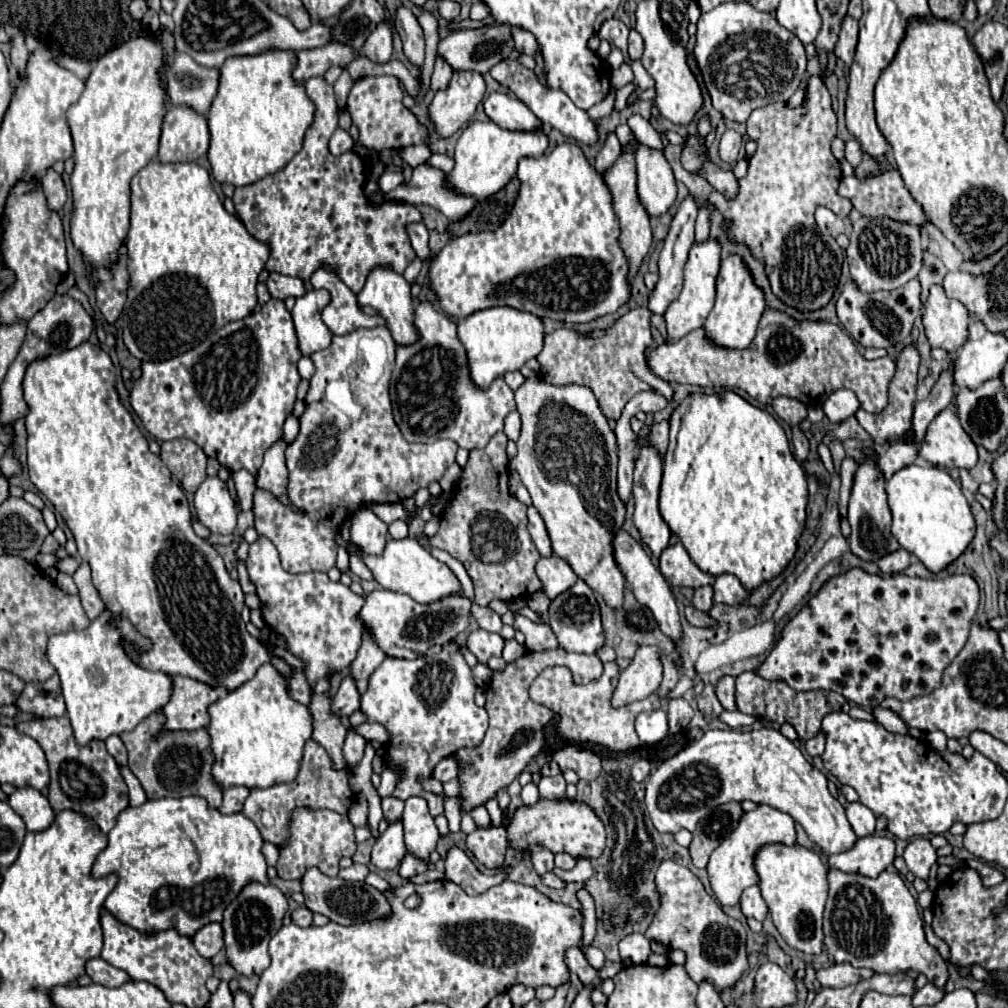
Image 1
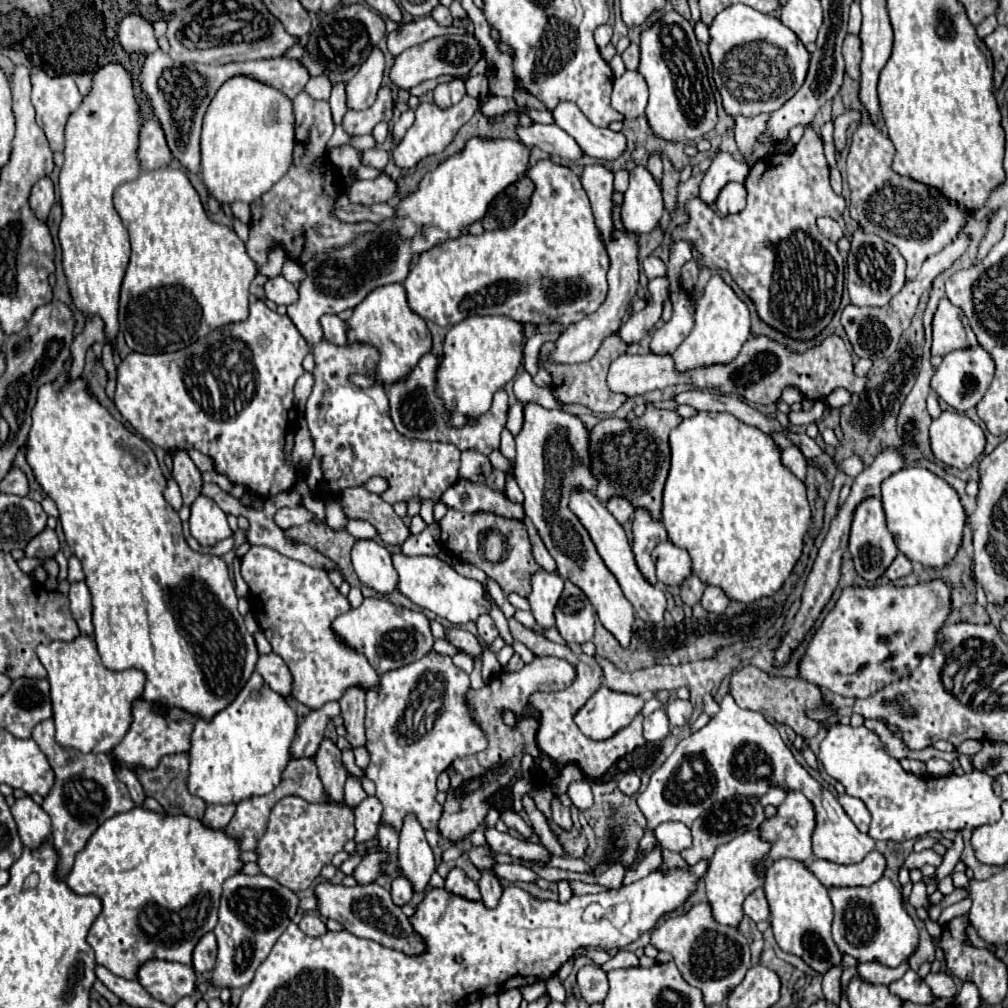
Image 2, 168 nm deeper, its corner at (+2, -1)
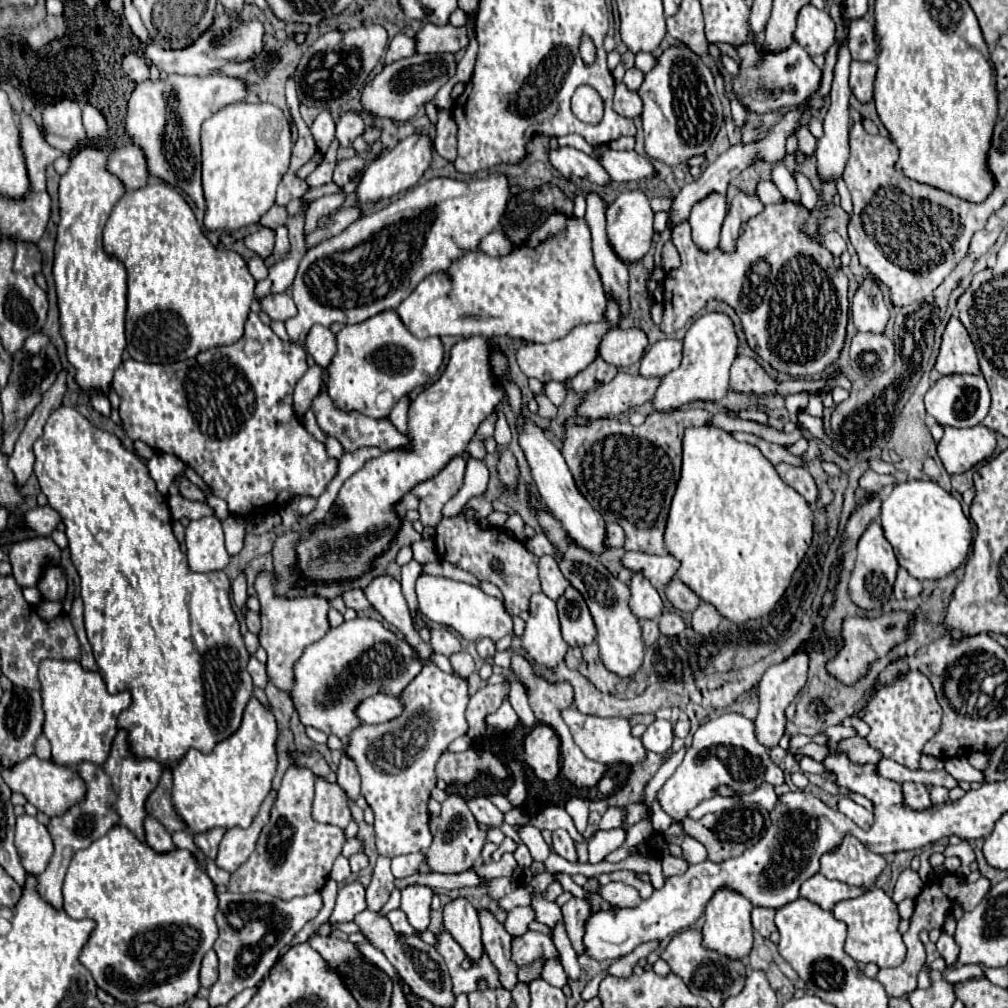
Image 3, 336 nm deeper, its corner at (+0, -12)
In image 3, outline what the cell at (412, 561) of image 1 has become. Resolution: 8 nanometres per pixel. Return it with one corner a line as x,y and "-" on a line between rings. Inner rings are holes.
419,574
417,582
415,582
415,590
417,590
421,614
435,624
443,624
447,628
453,628
465,640
477,642
485,636
493,638
493,640
501,640
507,632
513,630
511,616
505,612
503,604
497,598
485,594
477,586
457,582
457,580
449,580
449,578

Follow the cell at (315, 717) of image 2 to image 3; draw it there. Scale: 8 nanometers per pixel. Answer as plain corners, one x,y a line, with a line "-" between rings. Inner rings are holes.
295,764
287,768
277,792
277,802
271,810
271,820
261,830
255,852
231,874
231,892
261,890
275,898
291,900
319,892
325,886
333,862
343,850
345,832
333,824
319,824
311,818
315,780
317,776
309,768
297,768

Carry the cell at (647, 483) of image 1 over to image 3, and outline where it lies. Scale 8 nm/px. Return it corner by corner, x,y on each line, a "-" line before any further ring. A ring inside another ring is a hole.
635,572
631,580
631,610
639,620
657,618
663,610
663,602
659,592
651,586
651,582
641,574

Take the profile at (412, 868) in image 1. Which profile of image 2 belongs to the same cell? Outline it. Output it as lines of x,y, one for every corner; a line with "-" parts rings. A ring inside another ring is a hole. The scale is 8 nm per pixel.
399,875
399,877
393,879
391,897
393,897
393,903
399,905
399,907
403,907
403,905
407,905
407,903
411,901
411,897
413,897
413,887
409,885
409,881
405,881
403,875

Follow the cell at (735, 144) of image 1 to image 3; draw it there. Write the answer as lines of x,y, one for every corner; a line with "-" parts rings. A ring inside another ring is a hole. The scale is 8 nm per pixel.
711,192
707,200
693,206
689,222
693,228
693,240
701,250
713,250
719,244
719,230
727,212
727,196

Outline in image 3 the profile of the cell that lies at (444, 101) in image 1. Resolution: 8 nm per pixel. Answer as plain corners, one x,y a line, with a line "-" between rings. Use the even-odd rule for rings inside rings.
411,134
405,140
401,140
389,154
385,154
383,158
377,158
363,174
363,180
357,188
357,196
359,196
359,204
365,202
377,202
389,196
395,196
399,192
409,190
411,186
415,186
419,182
419,178
425,174
425,170
431,166
433,162
433,140
427,134

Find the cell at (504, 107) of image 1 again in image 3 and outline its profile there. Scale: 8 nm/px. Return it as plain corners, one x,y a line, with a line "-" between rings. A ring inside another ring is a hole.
571,146
549,150
549,162
571,182
575,182
577,178
587,178
589,182
595,182
595,184
611,182
609,174
593,156
587,156

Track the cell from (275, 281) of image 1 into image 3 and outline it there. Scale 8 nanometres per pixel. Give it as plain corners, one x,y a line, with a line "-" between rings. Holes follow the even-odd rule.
271,294
271,296
265,296
261,300
261,308
267,312
267,316
271,320
279,320
279,322
285,322
291,316
297,314
295,302
293,302
293,298
289,294

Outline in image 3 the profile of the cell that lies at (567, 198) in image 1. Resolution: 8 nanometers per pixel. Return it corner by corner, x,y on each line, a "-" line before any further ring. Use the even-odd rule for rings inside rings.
553,212
525,244
509,254
493,258
481,250
465,252
447,272
423,278
399,304
397,314
417,338
481,334
545,344
567,336
579,324
601,322
605,304
585,218

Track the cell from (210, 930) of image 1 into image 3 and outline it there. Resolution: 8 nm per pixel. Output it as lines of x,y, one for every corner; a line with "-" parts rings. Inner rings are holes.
209,950
209,952
205,954
205,958
203,958
199,978
201,978
201,984
203,984
205,988
211,988
211,986
215,984
215,980
217,980
217,956
215,956
213,950

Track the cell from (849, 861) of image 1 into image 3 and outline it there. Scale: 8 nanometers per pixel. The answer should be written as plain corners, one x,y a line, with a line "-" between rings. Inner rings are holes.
815,874
801,884
801,896
819,904
825,910
831,910
839,900
857,898
865,892
865,888
849,886
839,880
829,880
823,874

